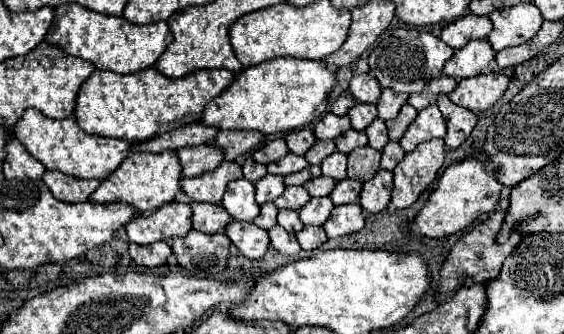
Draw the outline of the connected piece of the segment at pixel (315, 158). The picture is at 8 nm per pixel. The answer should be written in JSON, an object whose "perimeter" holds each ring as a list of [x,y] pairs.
{"perimeter":[[[317,141],[317,143],[305,153],[305,157],[307,157],[309,165],[321,165],[321,161],[323,161],[327,155],[331,155],[333,151],[335,151],[335,141]]]}

